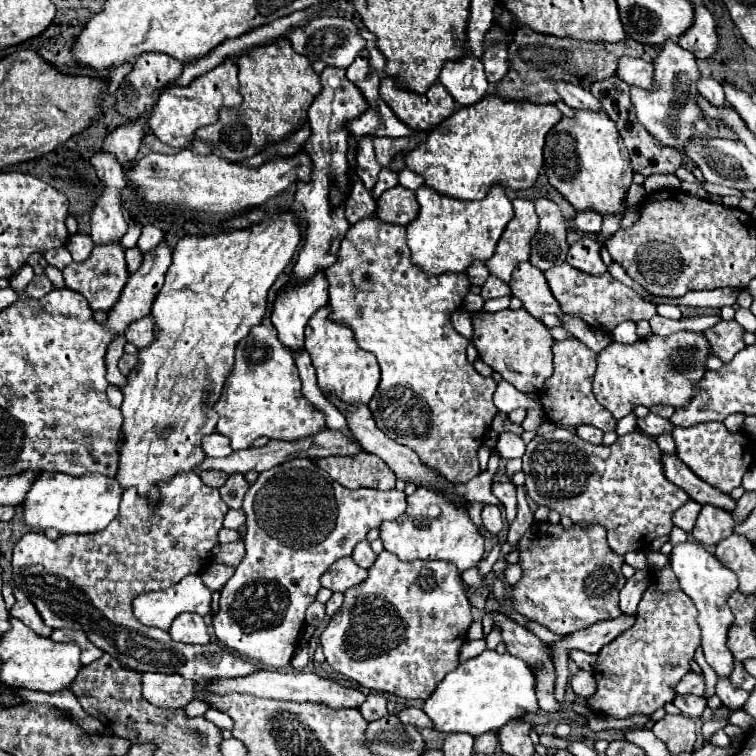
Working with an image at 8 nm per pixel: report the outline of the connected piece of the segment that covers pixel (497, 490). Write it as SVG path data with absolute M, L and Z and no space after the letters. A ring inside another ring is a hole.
M492 483L492 493L506 505L506 521L512 525L516 519L516 487L512 483Z

